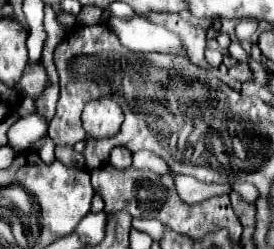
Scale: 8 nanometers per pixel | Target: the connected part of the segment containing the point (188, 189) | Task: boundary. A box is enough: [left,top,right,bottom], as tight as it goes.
[175,175,233,205]

